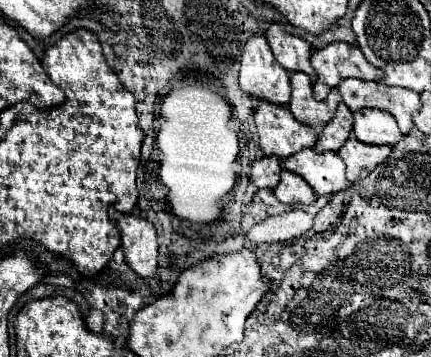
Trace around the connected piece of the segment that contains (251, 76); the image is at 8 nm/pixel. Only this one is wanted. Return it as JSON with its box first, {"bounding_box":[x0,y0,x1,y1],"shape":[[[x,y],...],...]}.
{"bounding_box":[239,36,291,106],"shape":[[[253,36],[245,44],[239,86],[245,94],[279,106],[287,106],[291,100],[289,72],[273,60],[273,52],[263,36]]]}

